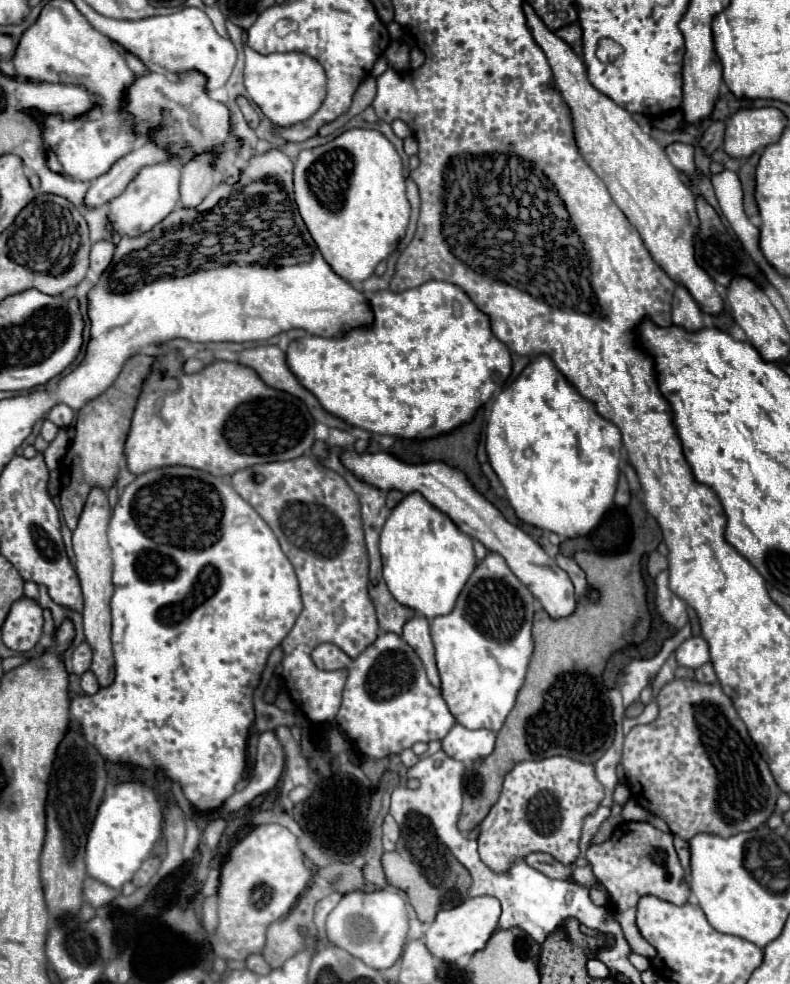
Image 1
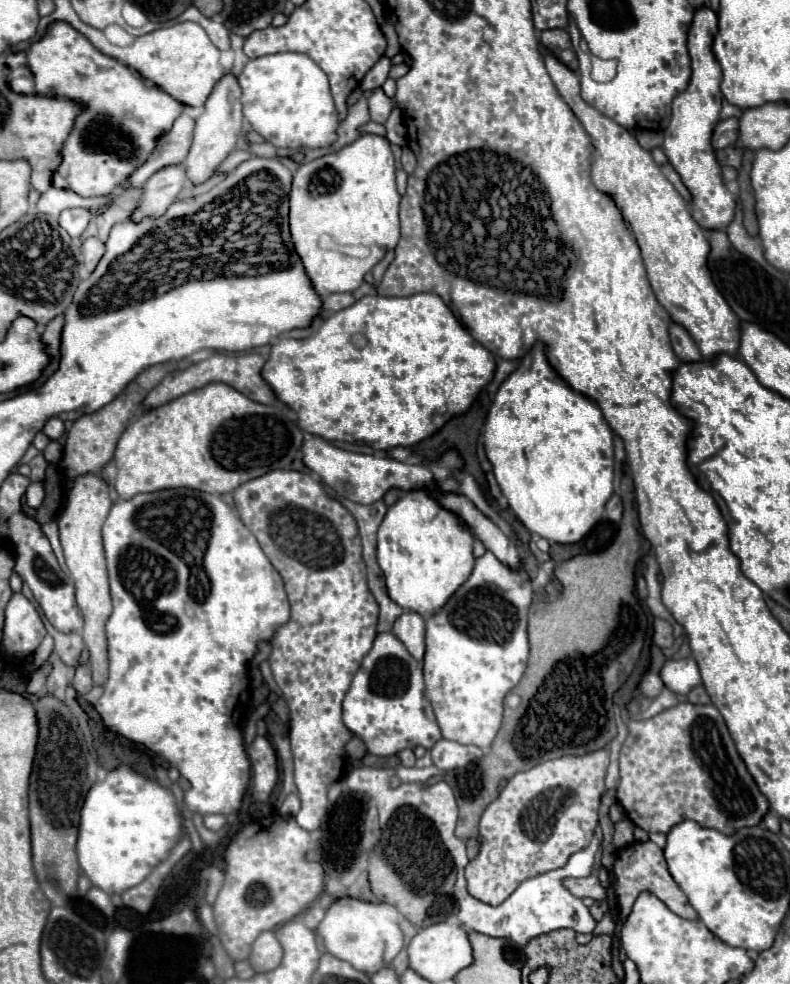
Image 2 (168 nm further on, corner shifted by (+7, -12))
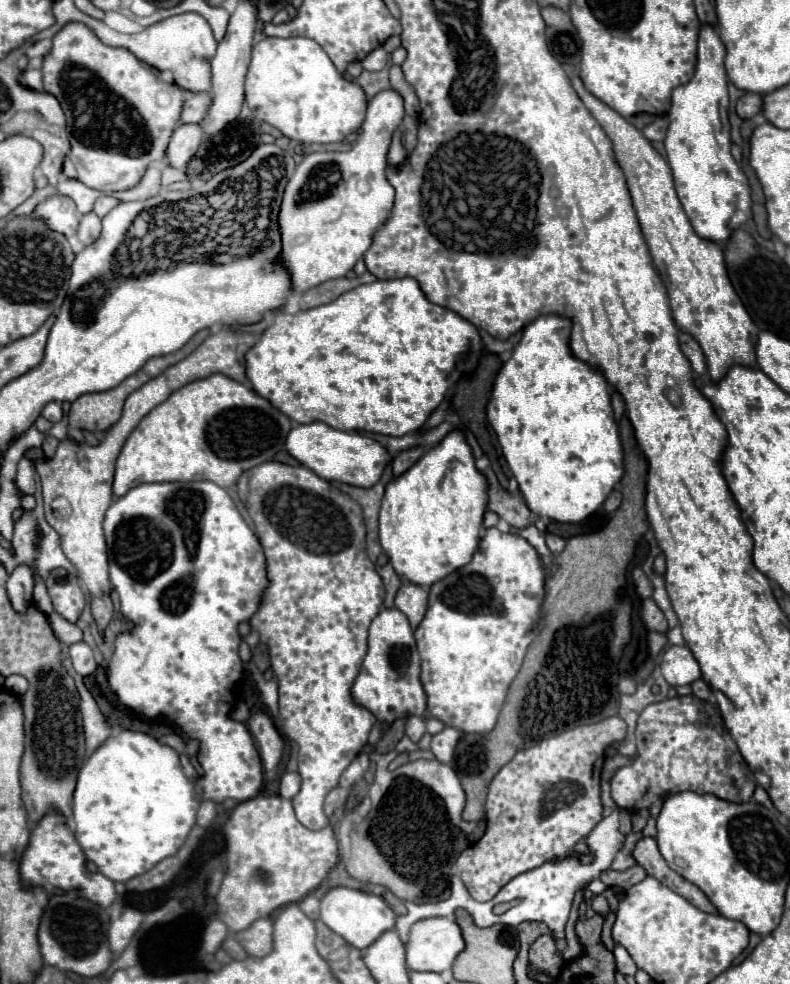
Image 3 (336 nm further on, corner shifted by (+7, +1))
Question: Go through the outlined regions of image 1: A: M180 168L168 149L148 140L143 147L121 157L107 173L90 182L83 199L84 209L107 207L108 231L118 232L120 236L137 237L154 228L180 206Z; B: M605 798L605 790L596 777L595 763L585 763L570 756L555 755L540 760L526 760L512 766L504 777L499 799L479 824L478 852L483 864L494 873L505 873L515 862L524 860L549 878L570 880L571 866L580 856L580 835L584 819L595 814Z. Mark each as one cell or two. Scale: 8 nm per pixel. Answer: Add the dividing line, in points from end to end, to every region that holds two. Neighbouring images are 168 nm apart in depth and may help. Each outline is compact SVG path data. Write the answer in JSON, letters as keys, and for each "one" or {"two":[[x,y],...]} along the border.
{"A":{"two":[[173,161],[156,162],[145,166],[107,206]]},"B":{"two":[[524,860],[531,852],[547,852],[570,866]]}}

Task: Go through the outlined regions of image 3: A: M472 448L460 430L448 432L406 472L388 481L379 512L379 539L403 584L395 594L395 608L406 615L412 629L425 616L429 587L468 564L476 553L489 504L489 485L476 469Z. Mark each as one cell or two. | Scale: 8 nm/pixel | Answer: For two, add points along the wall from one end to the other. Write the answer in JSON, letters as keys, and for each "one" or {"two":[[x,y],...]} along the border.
{"A":{"two":[[403,581],[411,580],[414,583],[428,587]]}}

